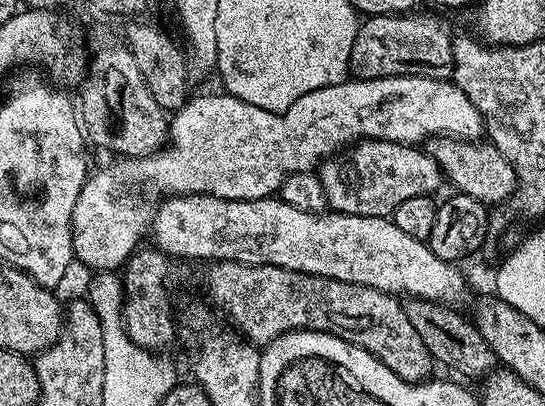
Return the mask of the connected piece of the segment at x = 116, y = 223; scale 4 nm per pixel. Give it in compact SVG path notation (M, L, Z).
M401 74L400 76L388 76L387 78L364 78L347 80L340 84L332 84L324 88L316 88L316 92L308 92L304 96L300 96L300 100L296 100L296 104L292 104L284 111L265 110L264 108L256 108L256 104L248 104L244 100L240 100L236 96L219 92L219 94L198 94L191 97L184 103L179 110L173 111L172 117L168 122L168 144L163 146L161 150L154 154L147 154L145 157L138 157L127 161L126 167L117 174L114 170L102 170L99 174L91 173L87 177L86 182L80 188L80 196L76 196L76 208L72 208L72 248L74 249L74 257L79 263L90 269L90 272L101 272L103 270L117 271L119 268L125 267L126 261L135 250L139 249L142 233L147 233L148 227L152 222L152 206L142 202L142 186L146 190L151 190L154 194L162 194L173 196L175 194L207 194L208 196L216 196L224 200L240 200L241 202L251 202L252 200L260 200L277 195L282 189L282 182L288 176L292 176L296 172L304 172L305 170L314 170L319 164L326 161L327 158L339 153L343 148L363 140L375 138L376 140L388 140L389 142L404 142L407 144L422 144L431 138L439 136L444 138L464 138L467 140L478 140L483 137L484 123L480 112L476 108L476 104L472 104L472 100L468 100L468 96L464 96L464 92L459 86L454 85L453 81L443 80L440 78L421 78L419 74Z

